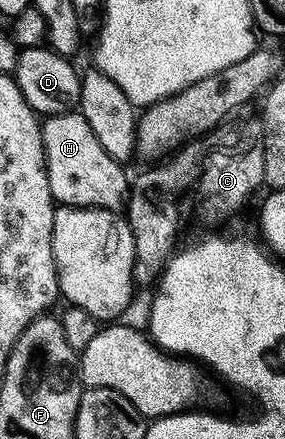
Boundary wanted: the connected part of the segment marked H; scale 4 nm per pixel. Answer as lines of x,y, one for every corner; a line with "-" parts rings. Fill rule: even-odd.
80,112
46,117
41,127
41,135
45,145
47,180
54,203
61,206
94,206
96,210
114,212
120,211
126,205
131,183
130,175
125,175
126,167
122,163
107,156
107,152
103,152
103,144
99,144
95,132
91,132
91,124
87,124
87,120

